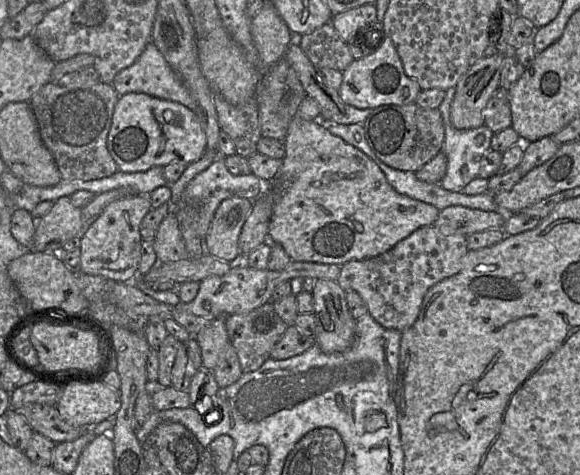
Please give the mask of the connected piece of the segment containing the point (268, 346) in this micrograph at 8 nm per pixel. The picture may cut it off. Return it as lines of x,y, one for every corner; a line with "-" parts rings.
269,301
250,312
228,315
223,318
230,344
237,353
243,373
258,370
270,358
273,347
288,327
275,312
273,301

